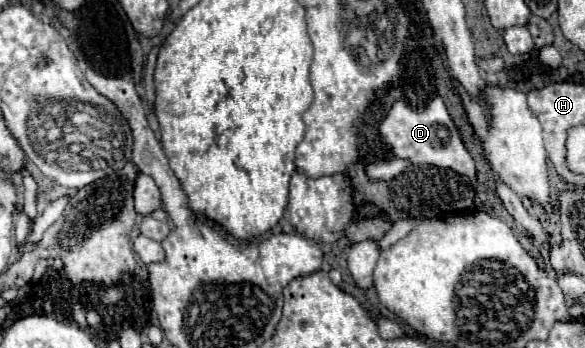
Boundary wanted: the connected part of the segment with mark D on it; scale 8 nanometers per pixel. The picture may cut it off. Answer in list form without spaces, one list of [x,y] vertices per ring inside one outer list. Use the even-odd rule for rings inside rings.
[[[441,96],[431,98],[421,110],[413,108],[411,104],[407,104],[407,100],[399,98],[387,118],[381,122],[379,126],[379,134],[383,138],[383,142],[387,144],[391,158],[407,158],[413,164],[433,164],[433,166],[443,166],[449,170],[455,170],[463,176],[473,178],[475,176],[475,164],[471,154],[465,150],[459,132],[441,100]]]

